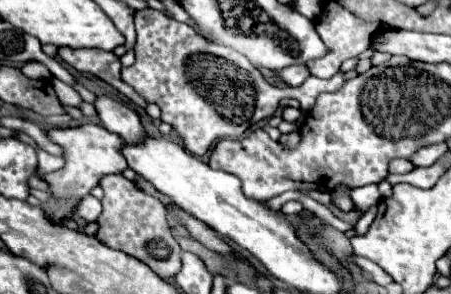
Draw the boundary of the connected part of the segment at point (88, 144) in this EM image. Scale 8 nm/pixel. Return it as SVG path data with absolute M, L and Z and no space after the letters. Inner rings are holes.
M85 123L85 125L69 127L69 129L49 129L47 137L49 137L49 141L57 143L63 149L65 165L63 165L63 169L59 169L55 173L41 175L41 179L49 185L47 193L51 197L43 205L43 213L49 221L61 225L65 219L73 219L79 201L83 197L87 197L93 187L99 185L101 177L111 175L111 173L123 173L127 169L127 163L125 163L125 157L119 151L121 145L123 145L123 139L119 135L107 131L101 125ZM53 199L57 203L53 203Z

